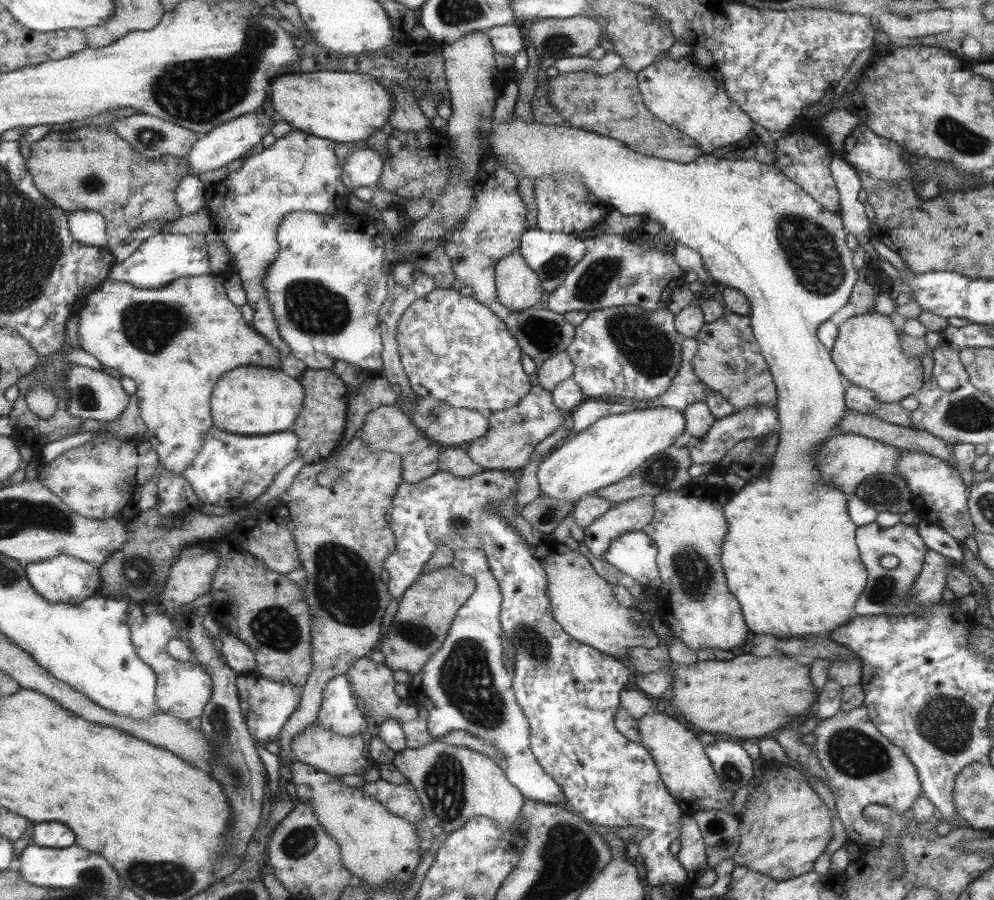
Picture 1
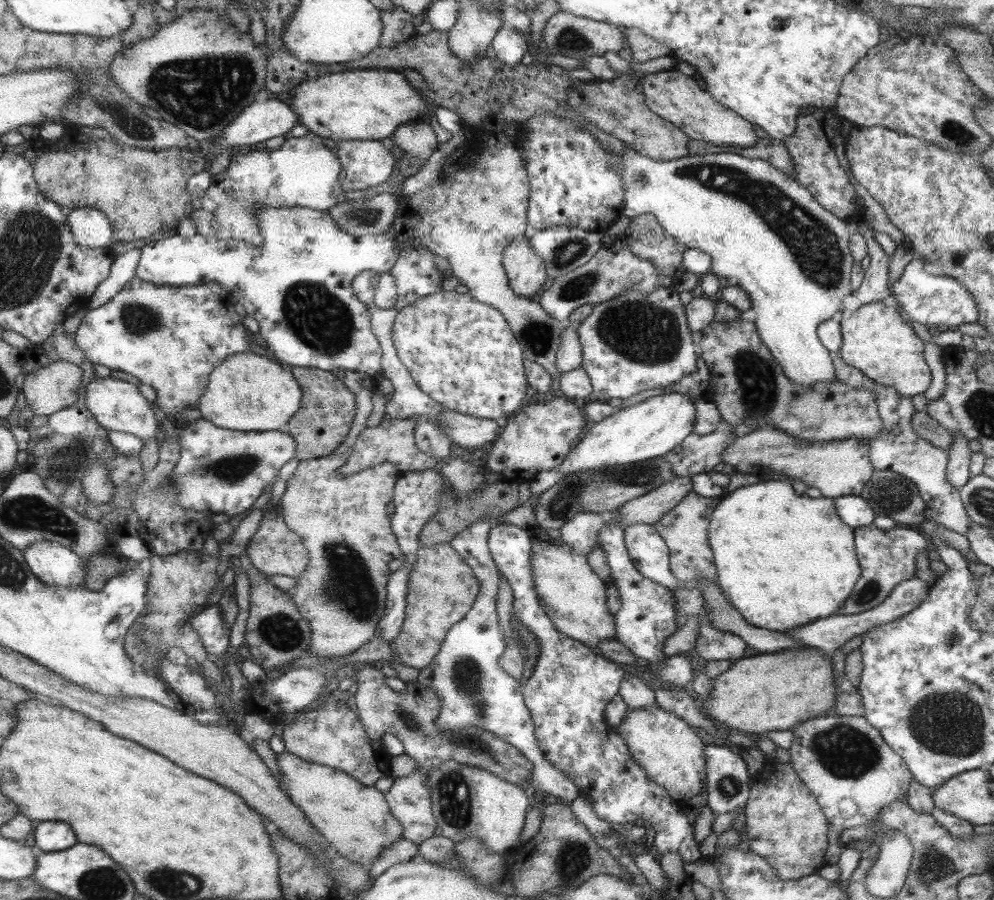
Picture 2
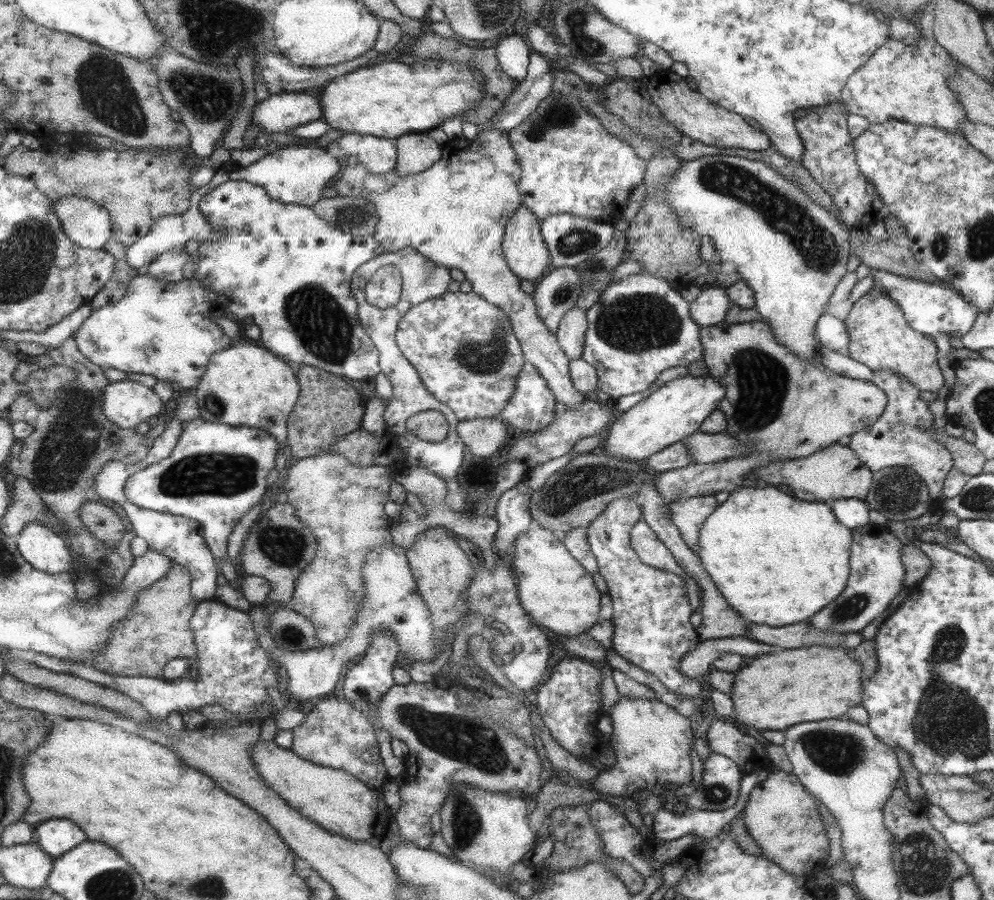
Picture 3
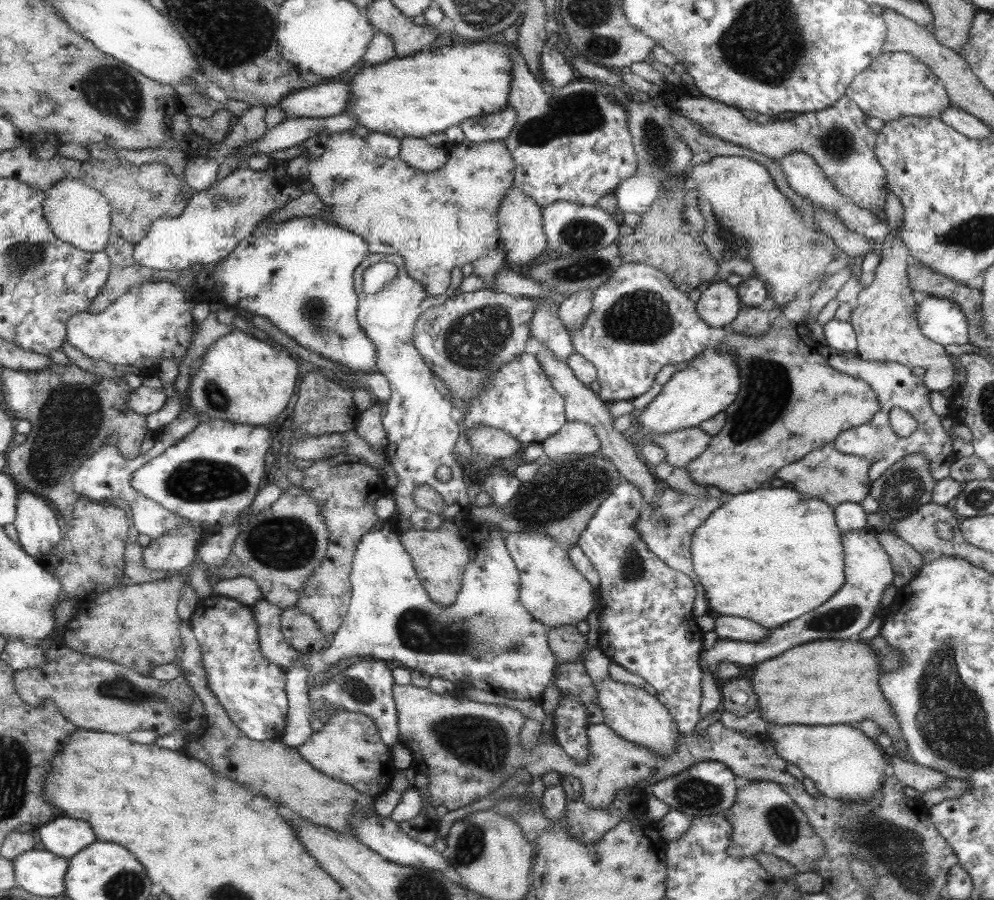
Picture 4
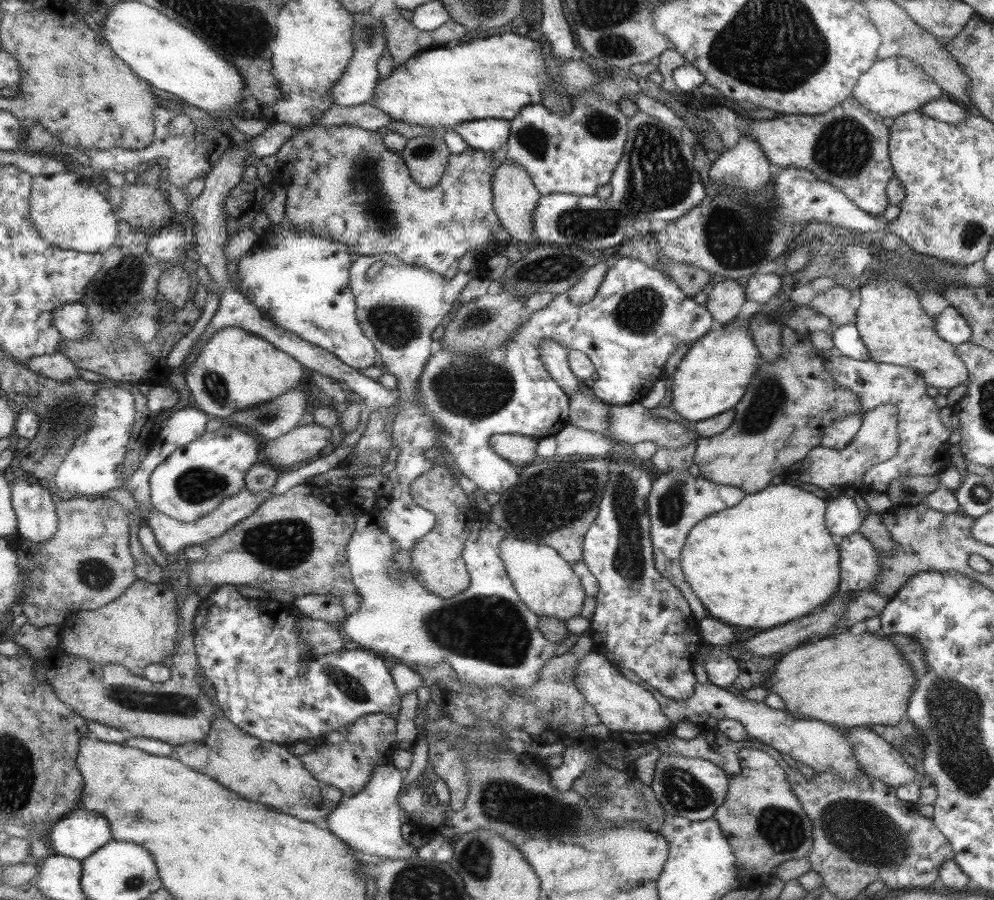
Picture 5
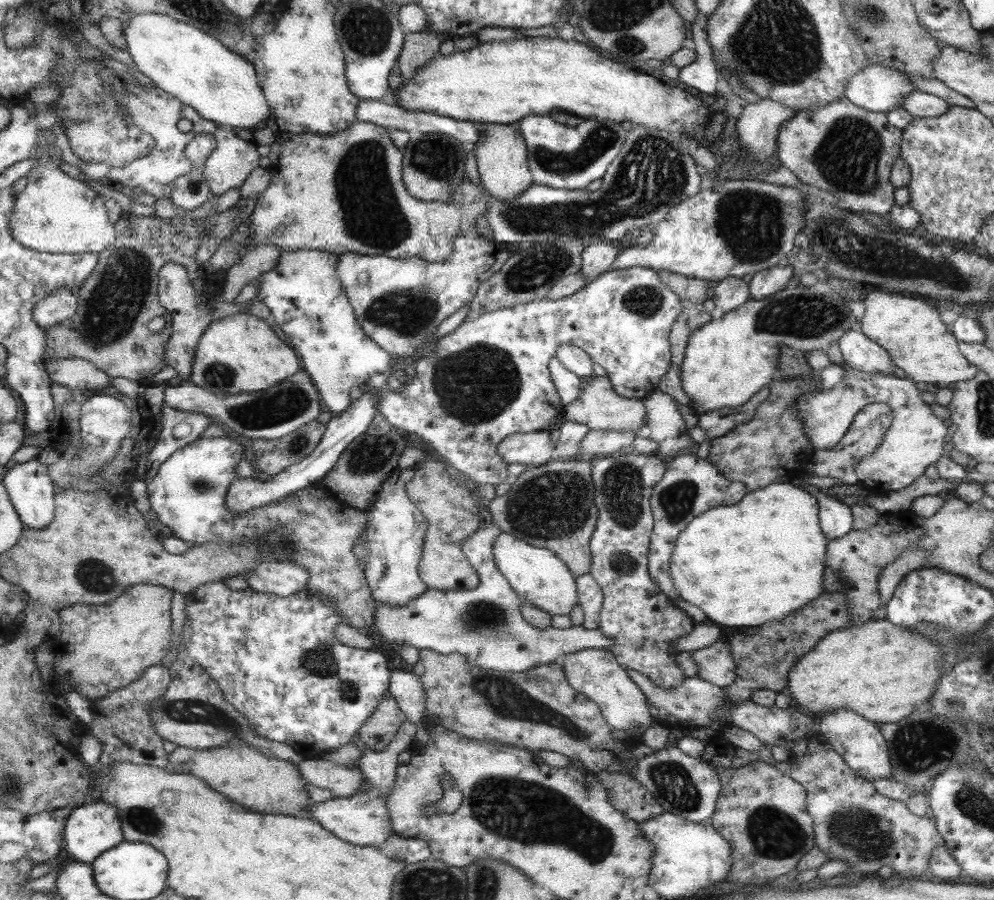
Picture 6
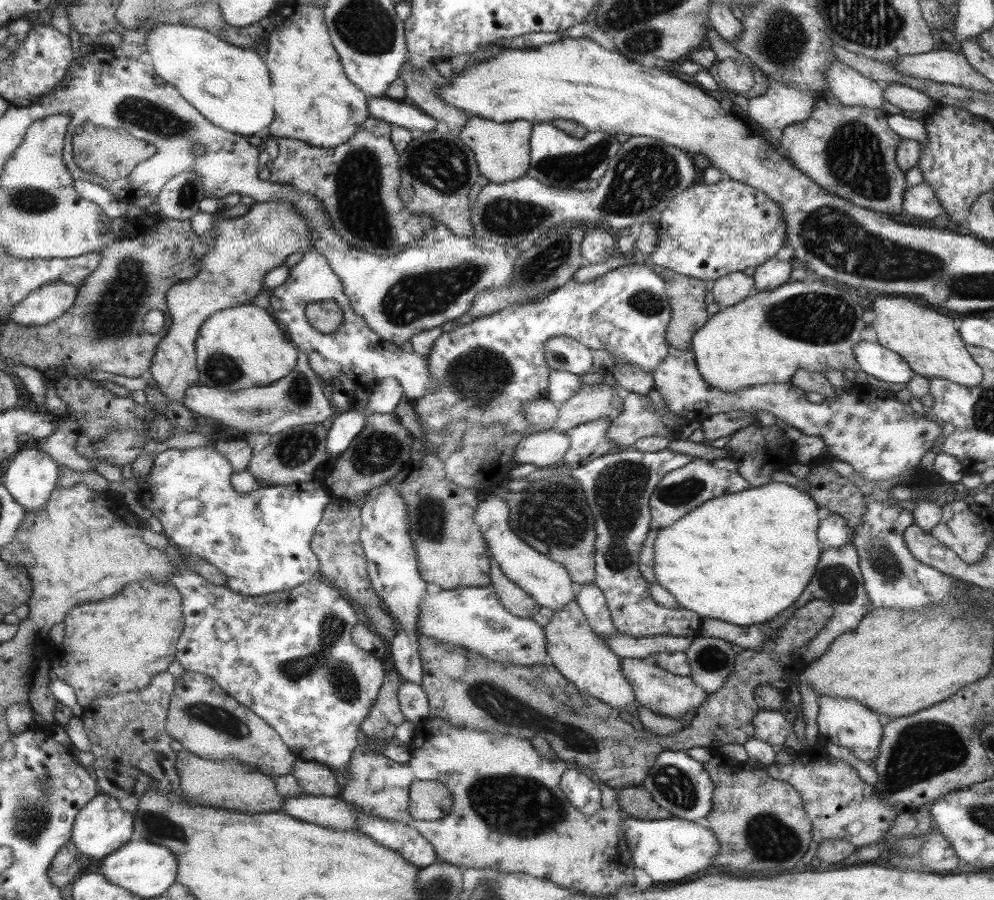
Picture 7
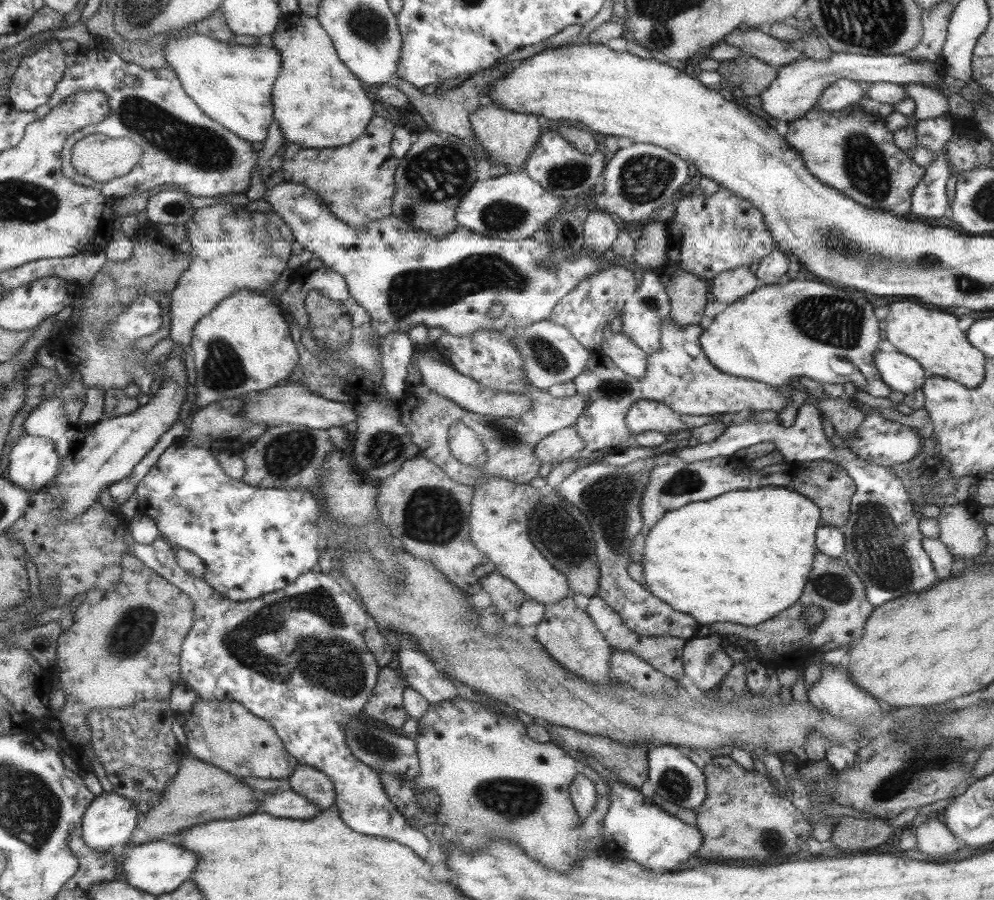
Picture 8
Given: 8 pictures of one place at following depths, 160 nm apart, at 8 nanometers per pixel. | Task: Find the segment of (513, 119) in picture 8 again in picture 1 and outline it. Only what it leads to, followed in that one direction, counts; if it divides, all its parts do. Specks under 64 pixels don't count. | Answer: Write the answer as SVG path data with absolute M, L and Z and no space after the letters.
M517 250L496 264L495 285L501 306L510 312L521 312L538 306L545 293L540 279Z

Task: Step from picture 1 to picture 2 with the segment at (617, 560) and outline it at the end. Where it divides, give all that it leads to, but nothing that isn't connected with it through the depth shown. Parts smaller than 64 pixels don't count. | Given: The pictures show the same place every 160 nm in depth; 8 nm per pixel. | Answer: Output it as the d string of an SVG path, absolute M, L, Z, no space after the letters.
M633 524L624 530L624 547L639 574L669 590L678 586L668 565L667 544L649 524Z

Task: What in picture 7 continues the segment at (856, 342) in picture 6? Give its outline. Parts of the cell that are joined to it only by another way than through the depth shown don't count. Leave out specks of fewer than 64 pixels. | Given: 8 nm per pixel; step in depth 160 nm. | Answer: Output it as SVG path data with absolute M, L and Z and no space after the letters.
M870 326L865 327L861 342L853 346L853 355L856 356L859 369L881 383L905 386L911 380L912 368L901 359L901 356L887 347L880 346L876 342L875 333Z

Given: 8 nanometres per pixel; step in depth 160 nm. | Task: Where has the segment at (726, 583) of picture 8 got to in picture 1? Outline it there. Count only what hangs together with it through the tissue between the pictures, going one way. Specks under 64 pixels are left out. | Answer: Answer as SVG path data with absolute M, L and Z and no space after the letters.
M513 114L505 122L494 120L490 124L490 131L484 136L485 154L489 154L500 164L504 166L514 177L517 183L530 180L530 183L536 184L540 178L550 176L556 178L558 172L576 176L584 189L592 194L599 202L607 205L609 208L618 210L622 215L631 216L639 214L647 219L648 223L656 226L662 233L666 232L677 245L685 245L698 252L701 257L702 267L708 272L716 283L725 284L729 288L734 288L742 292L749 301L752 334L759 346L761 357L769 366L769 372L772 374L776 384L776 414L779 422L779 431L777 434L777 448L772 454L772 460L768 466L765 478L752 480L735 493L724 504L724 517L728 522L729 534L725 536L725 546L721 548L721 566L725 574L729 574L729 590L733 590L733 596L737 602L741 602L741 610L745 610L745 622L749 622L749 630L753 634L769 634L775 638L793 638L793 636L820 635L828 634L833 630L840 628L852 620L855 616L855 604L858 597L861 597L862 589L866 588L868 580L868 571L864 563L861 562L859 547L856 545L856 526L849 518L847 512L848 496L840 490L831 488L829 484L821 482L819 471L816 469L816 452L824 440L828 440L836 432L836 426L845 415L845 389L843 385L843 376L839 368L833 363L831 353L823 347L820 340L816 338L816 329L831 316L835 314L847 302L847 296L856 284L853 266L851 266L851 250L845 246L845 229L843 220L839 220L837 213L833 211L825 212L824 207L815 199L801 190L797 183L787 178L782 169L778 166L767 163L757 162L751 158L742 158L737 160L732 156L728 158L716 158L715 156L701 154L689 164L673 162L660 158L653 158L651 154L635 153L625 146L621 145L617 139L606 137L605 135L595 134L593 131L578 129L577 127L564 127L559 125L546 125L539 122L539 119L524 121L517 115Z

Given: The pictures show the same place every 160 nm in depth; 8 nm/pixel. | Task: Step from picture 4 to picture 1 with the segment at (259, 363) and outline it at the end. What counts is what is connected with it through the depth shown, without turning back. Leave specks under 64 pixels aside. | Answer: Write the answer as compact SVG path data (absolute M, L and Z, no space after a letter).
M237 367L229 370L209 398L212 426L229 434L252 437L291 432L304 403L304 388L280 369Z

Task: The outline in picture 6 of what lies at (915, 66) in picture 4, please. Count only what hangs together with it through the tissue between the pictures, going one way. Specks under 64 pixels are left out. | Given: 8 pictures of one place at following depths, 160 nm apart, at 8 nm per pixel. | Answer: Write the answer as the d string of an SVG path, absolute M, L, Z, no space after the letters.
M869 65L846 82L844 96L862 109L886 113L904 104L904 97L914 90L905 72L893 67Z

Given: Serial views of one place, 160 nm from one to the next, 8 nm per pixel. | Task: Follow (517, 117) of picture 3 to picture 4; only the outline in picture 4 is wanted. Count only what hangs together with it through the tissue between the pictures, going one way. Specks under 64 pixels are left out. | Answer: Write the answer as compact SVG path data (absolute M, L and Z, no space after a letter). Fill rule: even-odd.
M553 40L544 53L539 55L539 64L544 84L548 84L553 90L559 91L575 80L573 69L567 65L567 60L563 57L563 54L556 51ZM507 104L498 113L466 118L459 125L465 140L479 144L504 139L512 131L516 121L515 116L514 108Z

